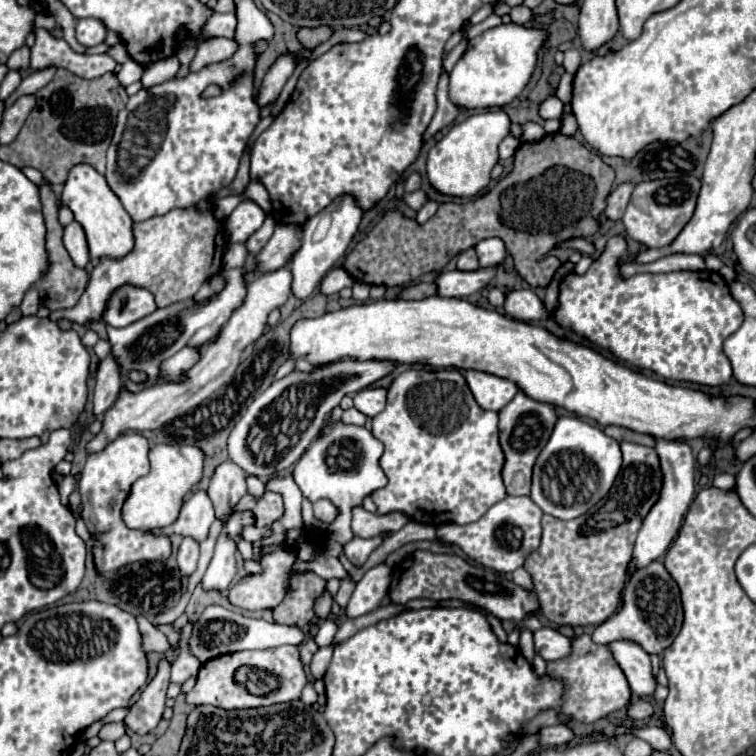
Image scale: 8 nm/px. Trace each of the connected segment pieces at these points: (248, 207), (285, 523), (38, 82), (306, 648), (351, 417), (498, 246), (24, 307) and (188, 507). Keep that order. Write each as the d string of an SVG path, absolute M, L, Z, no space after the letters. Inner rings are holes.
M241 201L225 221L225 233L231 243L245 243L265 221L265 211L255 201Z
M274 476L266 485L265 490L274 490L283 497L283 503L285 503L285 515L283 519L275 521L273 523L273 537L267 537L267 539L261 539L257 543L253 543L255 547L263 545L263 543L281 543L285 537L285 529L291 529L291 527L303 527L303 521L301 521L301 491L294 482L292 476L278 477Z
M49 65L49 67L41 69L41 71L33 71L31 75L23 77L21 85L19 85L19 87L13 91L13 95L5 101L5 109L9 109L9 107L15 103L15 99L19 99L19 97L23 97L23 95L33 95L35 91L39 91L41 87L45 87L45 85L53 79L55 71L57 71L55 65Z
M311 625L309 639L299 647L299 651L301 651L301 661L303 661L305 665L309 665L309 661L311 661L311 657L313 657L313 653L317 651L317 645L315 645L315 641L313 641L315 633L317 633L317 625Z
M351 407L351 409L343 411L343 417L341 417L341 421L343 421L343 423L353 423L353 425L365 425L367 417L365 417L365 415L363 415L359 409Z
M483 239L475 245L475 251L481 267L497 267L507 257L505 243L501 239Z
M31 287L31 289L25 293L25 297L23 297L23 301L21 301L19 307L21 307L23 317L35 315L35 311L37 311L37 307L39 307L39 295L37 295L37 289L35 289L35 287Z
M195 491L181 509L179 519L169 527L155 528L151 530L154 536L171 535L179 533L183 537L193 537L197 541L203 541L207 537L207 531L211 523L215 521L215 509L205 491Z

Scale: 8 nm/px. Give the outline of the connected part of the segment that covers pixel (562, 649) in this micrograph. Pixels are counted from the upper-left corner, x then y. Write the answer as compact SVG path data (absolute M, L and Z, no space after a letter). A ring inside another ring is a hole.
M541 627L539 631L535 631L533 643L535 643L535 653L541 655L545 661L561 659L571 651L571 639L549 627Z

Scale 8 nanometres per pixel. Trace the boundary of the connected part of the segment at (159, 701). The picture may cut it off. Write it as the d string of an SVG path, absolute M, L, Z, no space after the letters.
M163 661L159 665L159 673L155 675L155 679L141 693L141 699L135 705L131 705L129 715L125 717L125 725L139 735L147 735L149 731L153 731L163 717L167 687L169 687L169 663Z

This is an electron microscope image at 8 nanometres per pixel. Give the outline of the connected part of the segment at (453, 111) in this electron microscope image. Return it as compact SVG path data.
M441 73L439 85L437 85L437 111L435 111L427 131L423 133L423 143L433 139L433 135L437 131L441 131L443 127L449 127L457 119L457 115L459 115L459 107L449 101L449 77L445 73Z

